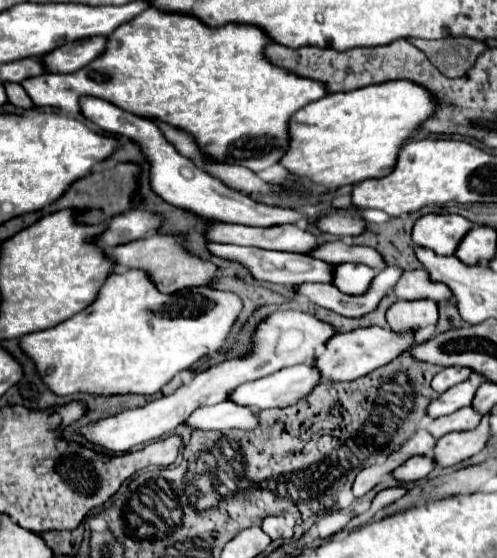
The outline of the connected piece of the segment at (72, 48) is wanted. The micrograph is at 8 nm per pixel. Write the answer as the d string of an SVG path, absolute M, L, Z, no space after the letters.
M81 38L79 42L69 42L67 46L55 48L51 54L43 56L43 62L47 72L69 74L87 66L87 62L93 62L103 46L107 46L107 38Z

